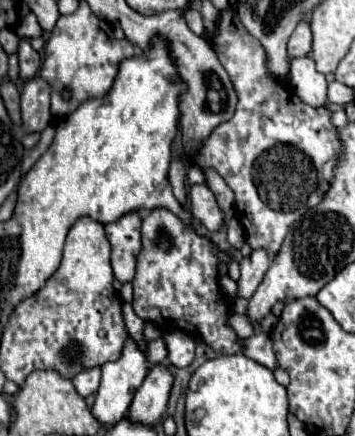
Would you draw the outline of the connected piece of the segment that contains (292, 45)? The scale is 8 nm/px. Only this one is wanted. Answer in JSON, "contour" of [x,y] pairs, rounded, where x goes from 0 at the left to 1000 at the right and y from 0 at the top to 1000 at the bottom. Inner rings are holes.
{"contour":[[[842,50],[842,60],[831,64],[808,96],[808,138],[820,142],[825,133],[865,128],[870,119],[876,119],[876,64],[865,50]]]}

